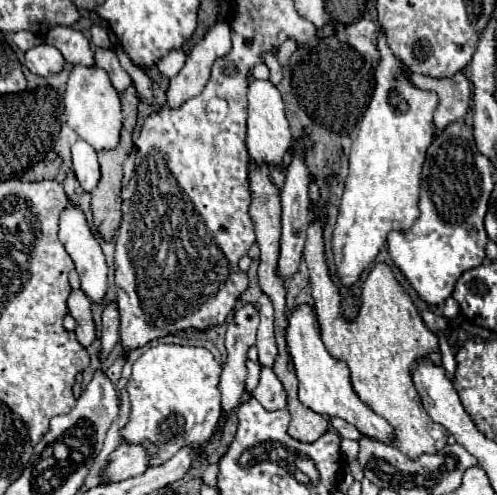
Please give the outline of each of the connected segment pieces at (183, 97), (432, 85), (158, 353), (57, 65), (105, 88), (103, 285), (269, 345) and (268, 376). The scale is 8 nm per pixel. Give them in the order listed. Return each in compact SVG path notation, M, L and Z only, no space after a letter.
M217 21L215 27L193 47L185 67L171 79L163 107L177 109L203 91L213 61L231 49L229 39L229 25L225 21Z
M463 71L447 79L435 79L427 75L407 73L413 85L419 89L435 91L439 95L439 107L435 111L435 127L445 129L453 121L461 121L471 105L471 83Z
M165 343L149 347L133 363L133 373L127 383L127 393L131 399L131 417L129 423L121 429L123 439L127 443L143 445L145 449L149 449L149 453L153 453L153 465L161 465L185 445L207 441L213 435L213 429L221 415L221 395L217 389L219 377L221 377L221 365L205 347L165 345Z
M39 43L25 53L27 69L41 77L57 75L63 69L63 63L65 63L63 55L53 45L47 45L47 43Z
M75 65L67 79L67 89L63 95L65 101L65 115L67 125L85 139L93 149L113 149L119 141L121 131L121 105L119 105L119 93L109 81L109 75L101 67L85 67Z
M69 201L69 205L61 211L61 219L59 219L59 239L63 243L63 247L67 249L67 253L71 255L71 259L75 261L75 269L81 277L81 289L87 293L87 297L95 303L99 303L105 297L107 291L107 263L101 251L99 241L93 235L93 229L87 221L87 215L83 209L79 209L77 203Z
M261 295L259 303L261 303L261 311L259 311L261 323L259 323L255 347L259 351L261 367L271 367L273 359L277 355L277 345L275 345L275 337L273 337L273 307L265 295Z
M261 369L261 379L257 389L253 391L253 397L267 409L267 411L277 411L287 407L287 397L281 381L271 369Z

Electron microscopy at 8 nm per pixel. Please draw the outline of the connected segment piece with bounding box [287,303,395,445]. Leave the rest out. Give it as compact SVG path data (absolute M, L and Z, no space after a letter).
M309 303L297 305L297 309L289 315L289 321L287 321L287 347L289 347L289 355L293 359L297 379L299 379L299 401L323 417L345 419L347 423L355 425L359 429L359 433L363 433L365 437L369 437L373 441L391 445L395 439L393 427L383 417L373 413L357 397L357 393L353 391L351 381L349 381L347 363L343 359L335 359L327 351L315 323L317 323L315 321L315 309Z

